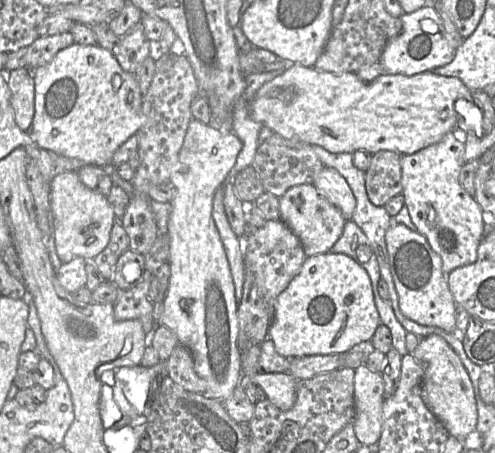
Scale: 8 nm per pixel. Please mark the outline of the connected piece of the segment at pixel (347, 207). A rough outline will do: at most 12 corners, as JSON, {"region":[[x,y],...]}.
{"region":[[324,167],[313,183],[351,220],[356,200],[347,181]]}

